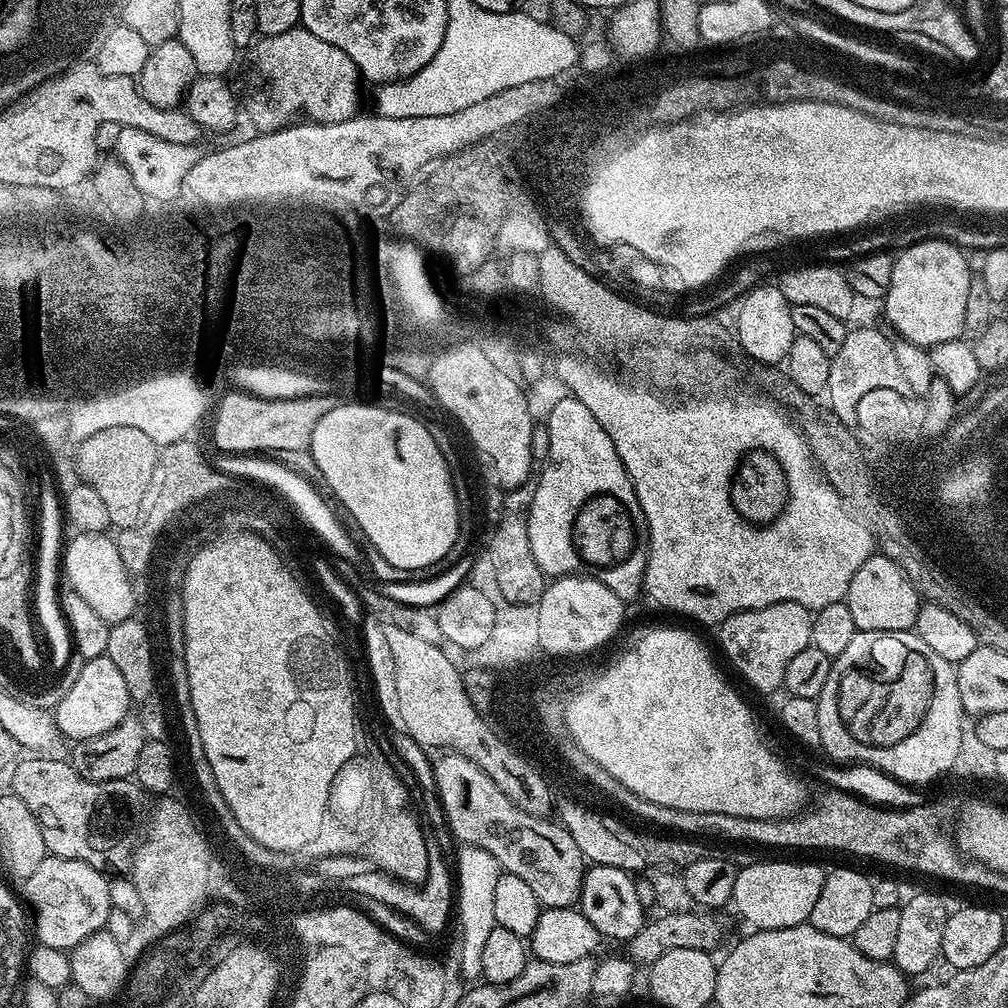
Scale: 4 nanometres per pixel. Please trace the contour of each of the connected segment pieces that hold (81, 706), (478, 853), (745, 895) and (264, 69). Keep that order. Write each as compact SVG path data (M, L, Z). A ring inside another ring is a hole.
M108 655L90 658L79 665L80 673L72 680L68 689L63 689L60 701L54 709L59 733L68 742L79 742L98 738L98 734L106 734L114 730L130 714L130 706L134 701L130 690L126 690L126 681L118 666L110 662Z
M465 845L459 849L458 866L455 865L456 875L456 919L460 924L460 954L457 961L460 965L461 977L474 982L483 977L484 967L482 966L483 947L490 938L492 929L496 928L494 918L494 889L495 883L501 874L500 864L488 851L478 847Z
M768 860L765 864L755 862L739 869L731 903L740 911L742 919L752 923L753 929L798 926L811 917L814 902L818 902L818 894L822 894L825 875L825 869L820 869L816 864L795 864L792 860Z
M303 26L286 30L286 34L257 39L250 55L248 101L245 104L243 101L242 108L248 111L248 120L257 133L277 132L297 117L307 117L317 124L337 124L361 111L362 77L354 62L350 62L338 46L322 42L322 38L310 34Z

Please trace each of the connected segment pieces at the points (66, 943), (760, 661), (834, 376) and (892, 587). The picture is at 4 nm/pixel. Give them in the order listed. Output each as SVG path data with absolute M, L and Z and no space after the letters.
M54 855L45 856L42 862L38 862L38 870L34 874L23 877L23 899L36 911L34 914L34 936L39 943L46 946L71 950L81 944L86 938L90 938L96 932L105 931L108 927L114 907L110 898L109 877L101 869L90 866L81 860L74 858L58 858Z
M774 602L762 610L742 610L718 626L720 644L728 660L744 675L744 680L760 692L780 692L786 678L786 666L812 643L813 613L798 602Z
M855 328L848 333L842 342L842 350L831 357L830 378L826 396L832 401L836 412L844 412L848 416L848 408L852 408L852 400L856 400L856 392L860 388L876 388L876 384L892 384L892 388L904 388L902 370L898 370L898 358L894 358L892 340L884 337L876 328Z
M874 554L858 566L850 586L846 603L854 620L857 632L870 630L898 630L911 632L915 629L918 610L922 599L910 584L910 579L890 560L881 554Z

